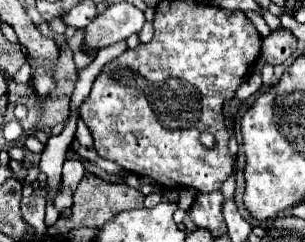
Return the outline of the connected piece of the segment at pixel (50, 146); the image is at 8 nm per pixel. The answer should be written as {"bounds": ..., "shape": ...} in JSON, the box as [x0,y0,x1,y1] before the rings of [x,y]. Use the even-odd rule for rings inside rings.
{"bounds":[40,114,78,196],"shape":[[[78,114],[72,116],[66,124],[66,128],[62,130],[62,134],[58,134],[56,138],[50,138],[44,152],[42,152],[42,160],[40,160],[40,170],[48,176],[48,186],[52,188],[52,196],[58,194],[60,188],[60,176],[62,176],[62,164],[66,158],[66,150],[70,146],[70,142],[74,140],[74,132],[76,132],[76,122],[78,122]]]}

